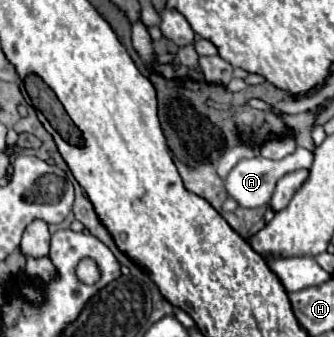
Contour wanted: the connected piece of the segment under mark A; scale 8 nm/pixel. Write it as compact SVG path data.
M298 148L294 154L282 158L282 160L270 160L270 158L262 158L262 156L256 156L254 160L240 160L228 174L228 178L224 180L224 188L228 192L230 198L234 198L238 202L238 206L242 208L258 208L258 206L264 206L270 202L272 198L272 192L276 188L276 182L288 174L288 172L294 172L294 170L300 170L300 168L310 168L314 160L314 154L306 148Z

